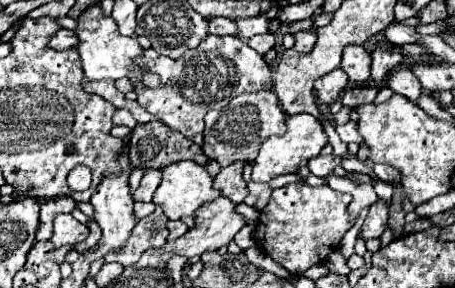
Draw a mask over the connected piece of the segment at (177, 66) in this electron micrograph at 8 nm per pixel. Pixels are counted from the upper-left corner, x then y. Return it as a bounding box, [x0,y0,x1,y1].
[129,35,271,145]

